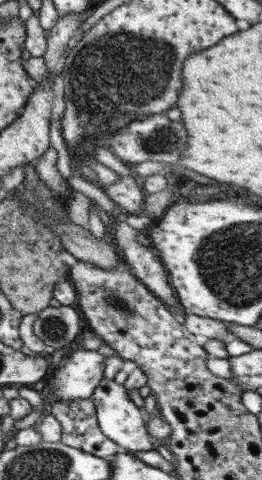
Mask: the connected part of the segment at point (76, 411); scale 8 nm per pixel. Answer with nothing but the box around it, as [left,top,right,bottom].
[49,398,121,459]

